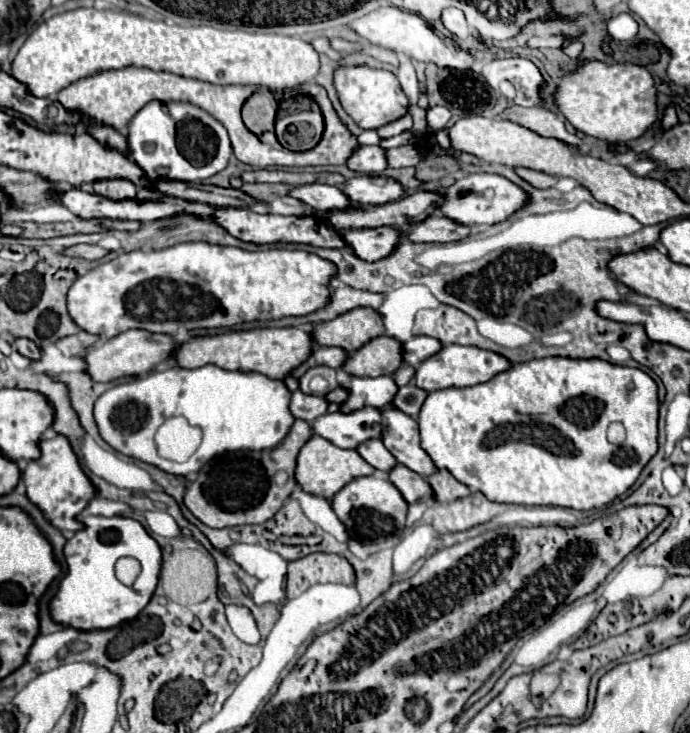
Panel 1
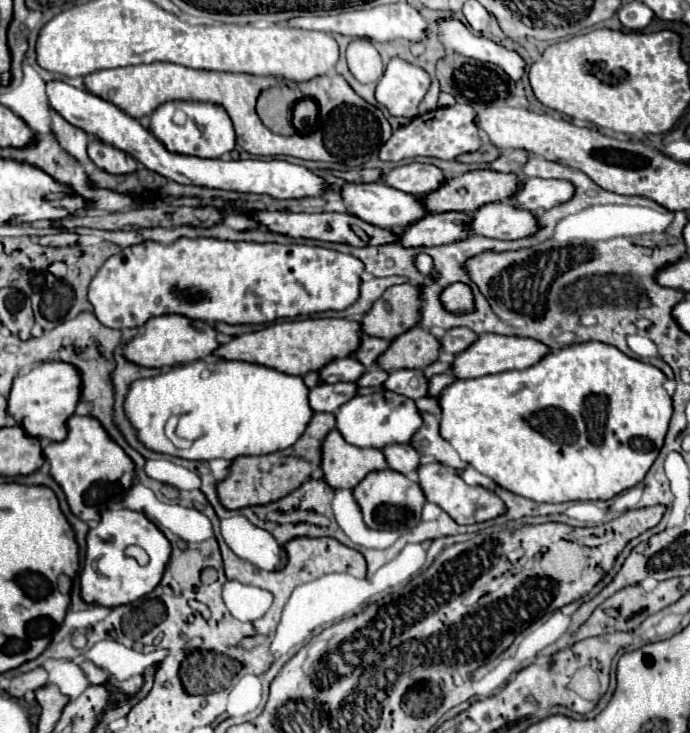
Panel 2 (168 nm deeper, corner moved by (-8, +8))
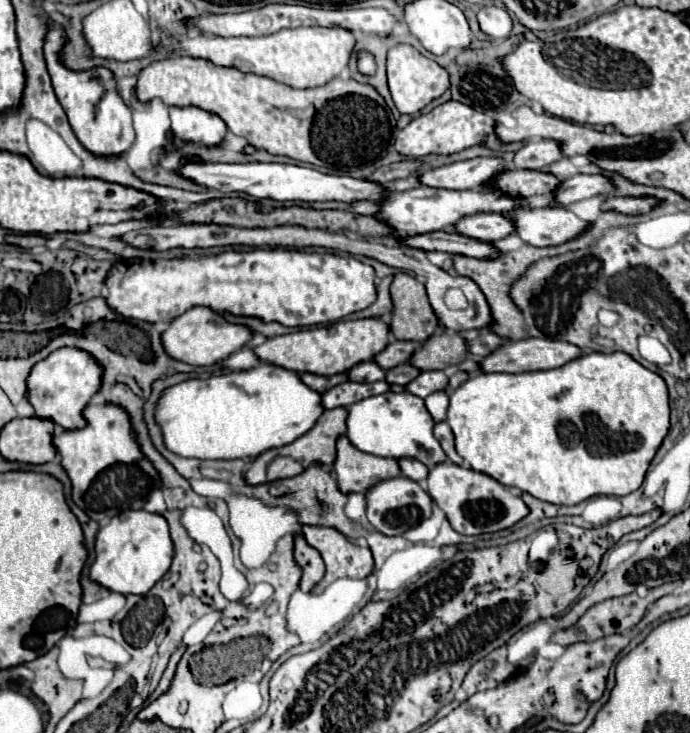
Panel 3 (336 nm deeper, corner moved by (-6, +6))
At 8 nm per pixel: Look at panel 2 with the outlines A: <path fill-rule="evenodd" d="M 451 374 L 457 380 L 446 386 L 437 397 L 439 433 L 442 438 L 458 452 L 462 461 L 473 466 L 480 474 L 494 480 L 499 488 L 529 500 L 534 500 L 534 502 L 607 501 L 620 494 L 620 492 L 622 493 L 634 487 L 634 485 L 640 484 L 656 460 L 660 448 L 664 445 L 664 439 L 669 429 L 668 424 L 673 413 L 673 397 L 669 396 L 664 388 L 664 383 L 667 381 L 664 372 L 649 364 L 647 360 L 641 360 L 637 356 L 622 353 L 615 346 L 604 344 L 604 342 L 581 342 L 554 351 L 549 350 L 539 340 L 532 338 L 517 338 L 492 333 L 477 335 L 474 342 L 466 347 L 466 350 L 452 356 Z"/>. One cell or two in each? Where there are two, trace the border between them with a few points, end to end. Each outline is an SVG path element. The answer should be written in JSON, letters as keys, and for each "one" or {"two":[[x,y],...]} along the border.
{"A":{"two":[[549,351],[538,361],[522,369],[506,369],[478,377],[457,379]]}}

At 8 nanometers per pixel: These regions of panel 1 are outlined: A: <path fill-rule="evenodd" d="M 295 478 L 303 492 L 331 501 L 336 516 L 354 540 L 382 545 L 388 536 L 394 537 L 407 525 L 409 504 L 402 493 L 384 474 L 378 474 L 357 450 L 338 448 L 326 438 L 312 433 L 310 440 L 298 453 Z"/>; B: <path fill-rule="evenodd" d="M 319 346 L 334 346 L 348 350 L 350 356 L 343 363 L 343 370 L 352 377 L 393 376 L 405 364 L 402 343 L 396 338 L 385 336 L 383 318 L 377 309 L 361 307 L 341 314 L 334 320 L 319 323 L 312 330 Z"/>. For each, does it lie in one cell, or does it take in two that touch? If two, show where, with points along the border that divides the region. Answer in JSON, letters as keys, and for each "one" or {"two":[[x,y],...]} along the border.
{"A":{"two":[[377,473],[362,475],[350,480],[331,498],[331,501]]},"B":{"two":[[384,334],[373,337],[350,353]]}}

